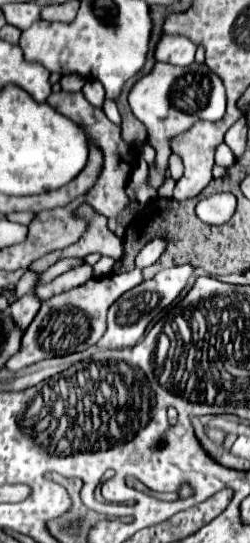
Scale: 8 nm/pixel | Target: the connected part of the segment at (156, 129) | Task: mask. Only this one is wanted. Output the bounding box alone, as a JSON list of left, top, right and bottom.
[128,63,226,189]

